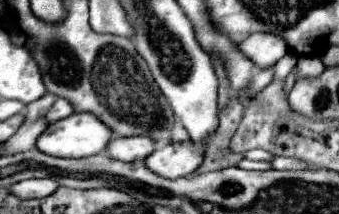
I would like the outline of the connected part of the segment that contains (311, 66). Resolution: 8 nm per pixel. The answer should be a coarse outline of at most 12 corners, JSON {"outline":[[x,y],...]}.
{"outline":[[299,57],[297,67],[303,77],[317,77],[323,71],[321,59]]}

